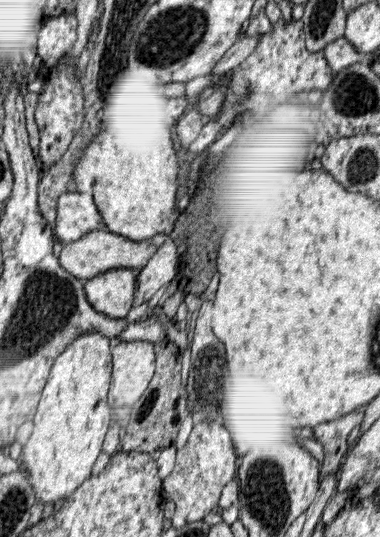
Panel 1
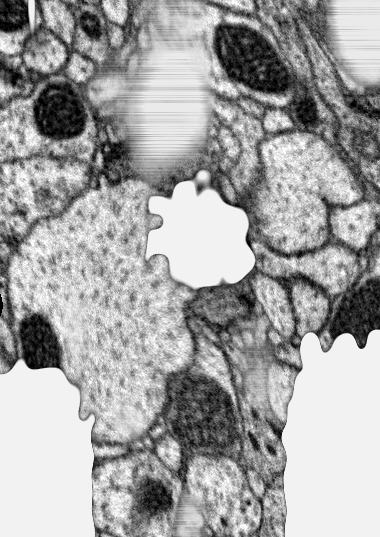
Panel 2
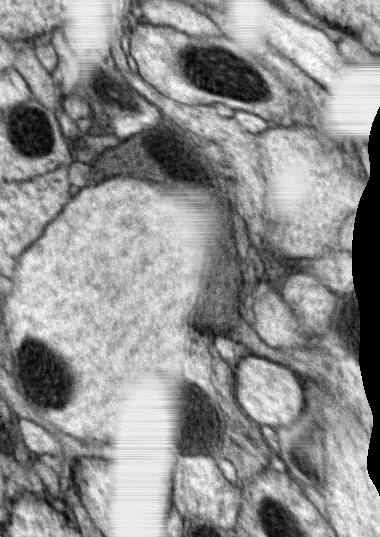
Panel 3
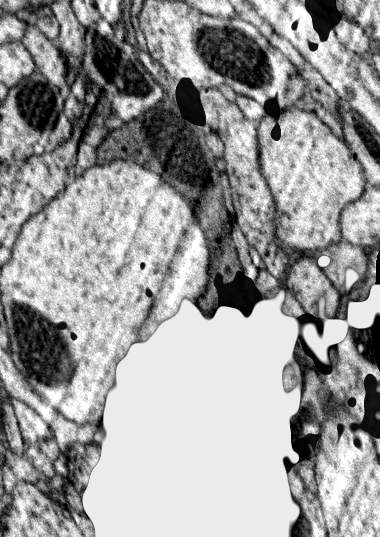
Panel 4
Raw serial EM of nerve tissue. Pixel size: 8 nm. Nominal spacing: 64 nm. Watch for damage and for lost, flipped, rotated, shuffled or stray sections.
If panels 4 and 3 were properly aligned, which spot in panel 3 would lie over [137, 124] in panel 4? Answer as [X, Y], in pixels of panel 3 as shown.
[136, 140]

